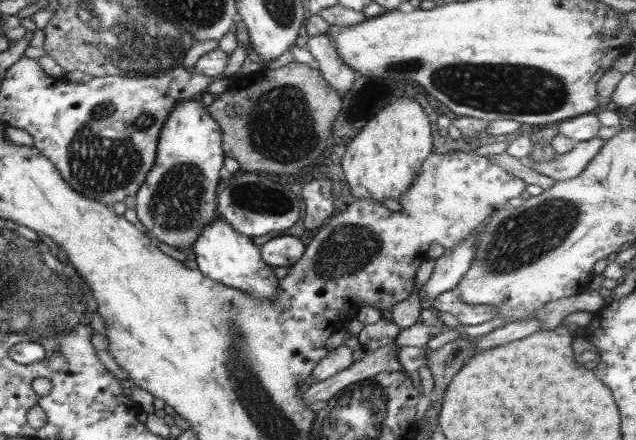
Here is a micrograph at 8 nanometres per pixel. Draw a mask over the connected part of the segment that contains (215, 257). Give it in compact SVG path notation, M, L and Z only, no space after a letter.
M221 215L216 216L215 221L208 223L203 231L198 233L191 246L196 255L194 260L198 264L198 270L204 276L240 289L257 299L274 299L280 294L280 280L274 274L274 267L264 262L260 247L252 238L239 233L228 224Z

